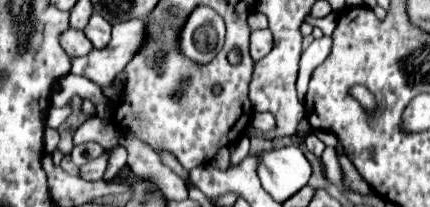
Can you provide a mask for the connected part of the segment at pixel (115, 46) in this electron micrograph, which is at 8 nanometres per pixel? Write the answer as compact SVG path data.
M127 20L113 26L113 36L107 48L93 48L87 56L71 58L71 74L85 76L101 88L109 86L115 76L125 68L135 52L139 52L145 38L143 20Z

